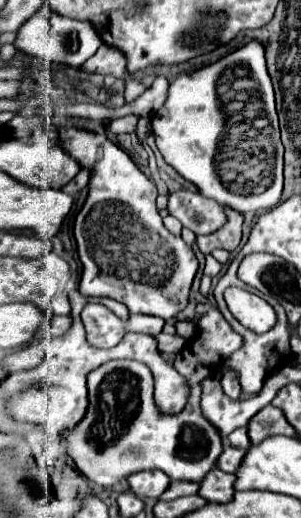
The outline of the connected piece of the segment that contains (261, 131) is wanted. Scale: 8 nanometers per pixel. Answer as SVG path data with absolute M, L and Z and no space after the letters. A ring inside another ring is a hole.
M253 39L245 47L229 53L227 57L199 71L177 75L169 85L167 103L153 117L153 135L165 161L181 177L197 185L205 197L211 197L221 205L229 205L239 213L267 211L279 203L283 191L283 145L279 139L273 85L265 67L265 49L259 41ZM245 65L251 69L253 79L259 83L263 105L257 115L245 121L245 131L239 131L241 155L245 155L245 159L239 161L241 165L237 169L237 175L221 175L221 163L233 163L233 159L225 157L223 149L223 145L233 145L233 137L227 137L225 113L221 111L221 102L216 91L217 79L225 69Z

